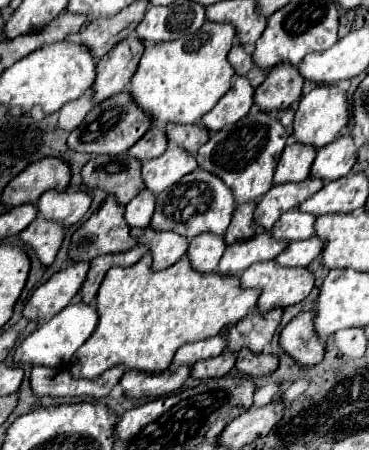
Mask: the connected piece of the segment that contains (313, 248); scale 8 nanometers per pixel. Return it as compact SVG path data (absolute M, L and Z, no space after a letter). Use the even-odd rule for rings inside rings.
M307 238L301 242L291 242L277 258L275 262L279 266L285 268L307 268L309 262L313 262L317 258L317 254L321 252L323 242L319 238Z

